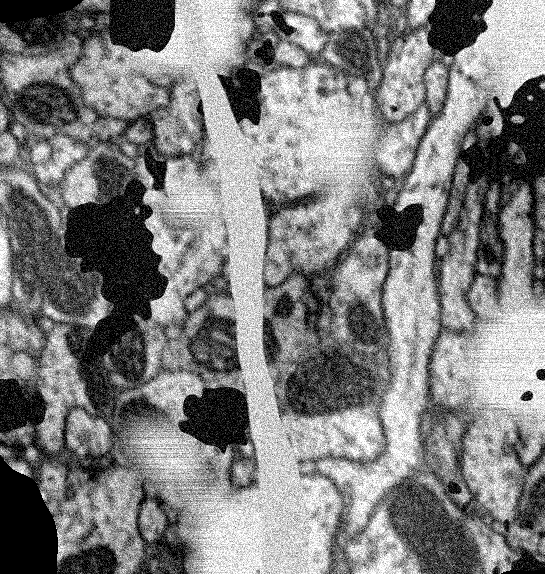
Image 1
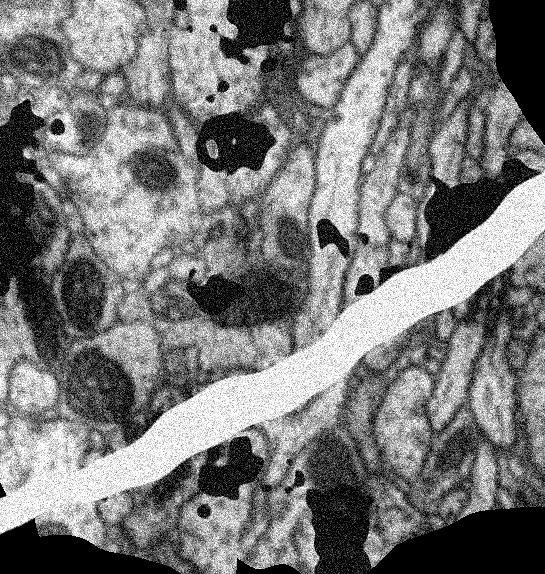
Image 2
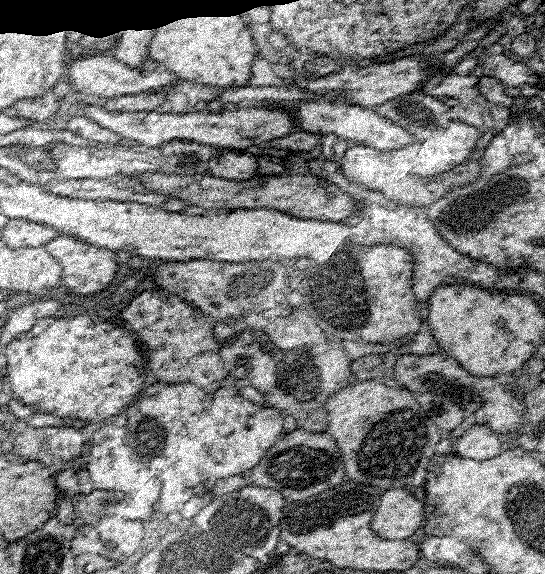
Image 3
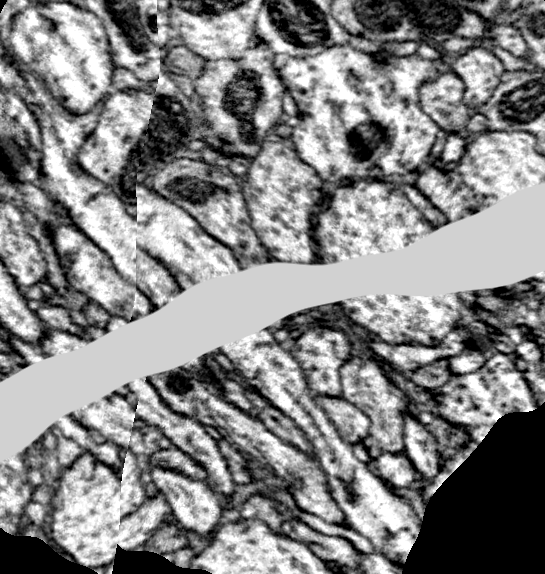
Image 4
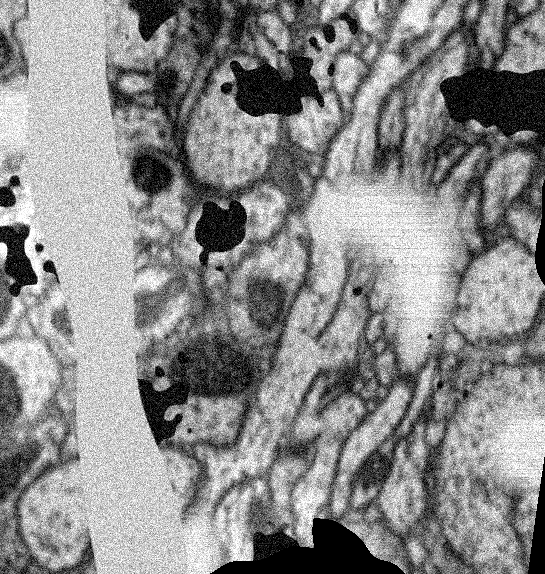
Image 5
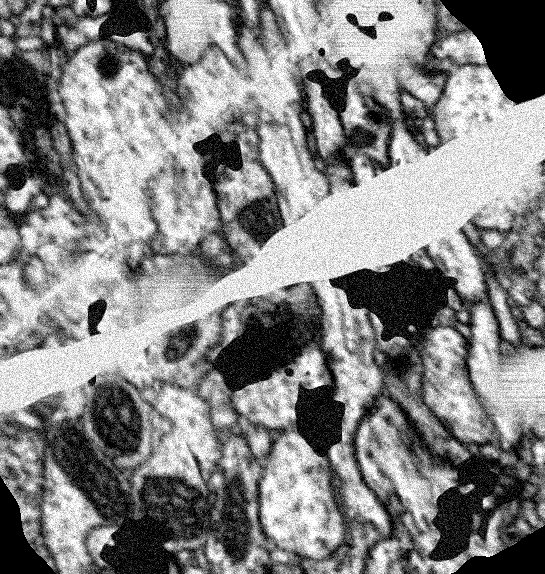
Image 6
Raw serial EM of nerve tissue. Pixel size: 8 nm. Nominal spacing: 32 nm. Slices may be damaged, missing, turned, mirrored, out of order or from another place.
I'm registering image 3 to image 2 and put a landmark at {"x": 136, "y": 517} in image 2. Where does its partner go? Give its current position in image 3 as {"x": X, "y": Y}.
{"x": 488, "y": 418}

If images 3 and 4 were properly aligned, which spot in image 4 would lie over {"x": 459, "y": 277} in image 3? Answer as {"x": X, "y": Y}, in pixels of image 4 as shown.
{"x": 53, "y": 107}

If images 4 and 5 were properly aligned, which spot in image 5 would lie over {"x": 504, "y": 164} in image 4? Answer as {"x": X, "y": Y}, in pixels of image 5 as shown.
{"x": 129, "y": 28}

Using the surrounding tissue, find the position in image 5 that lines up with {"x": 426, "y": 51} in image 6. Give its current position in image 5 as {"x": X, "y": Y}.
{"x": 501, "y": 202}

